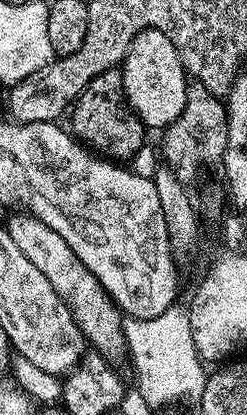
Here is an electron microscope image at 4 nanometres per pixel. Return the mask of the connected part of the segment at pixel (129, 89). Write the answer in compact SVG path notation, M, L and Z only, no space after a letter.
M143 30L134 37L127 56L121 64L123 87L132 111L145 128L163 130L177 119L185 108L188 74L170 37L161 30Z

